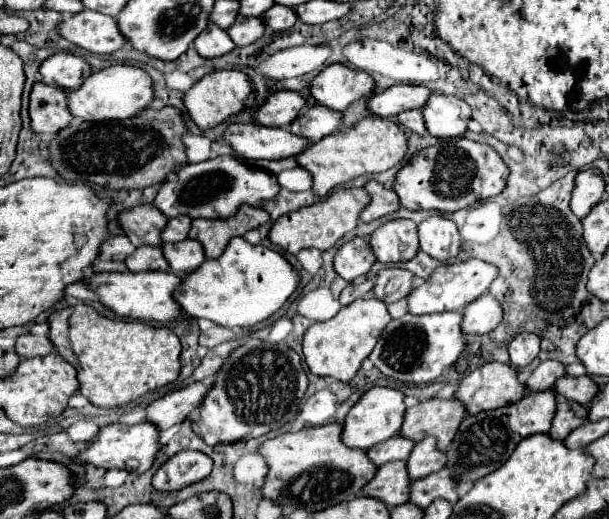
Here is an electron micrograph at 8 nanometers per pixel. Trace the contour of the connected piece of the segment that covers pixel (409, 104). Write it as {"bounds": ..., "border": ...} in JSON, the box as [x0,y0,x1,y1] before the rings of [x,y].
{"bounds":[366,84,430,118],"border":[[[396,84],[384,92],[376,92],[376,96],[366,100],[366,108],[370,114],[380,118],[398,116],[400,112],[422,108],[430,96],[430,88],[414,86],[414,84]]]}

